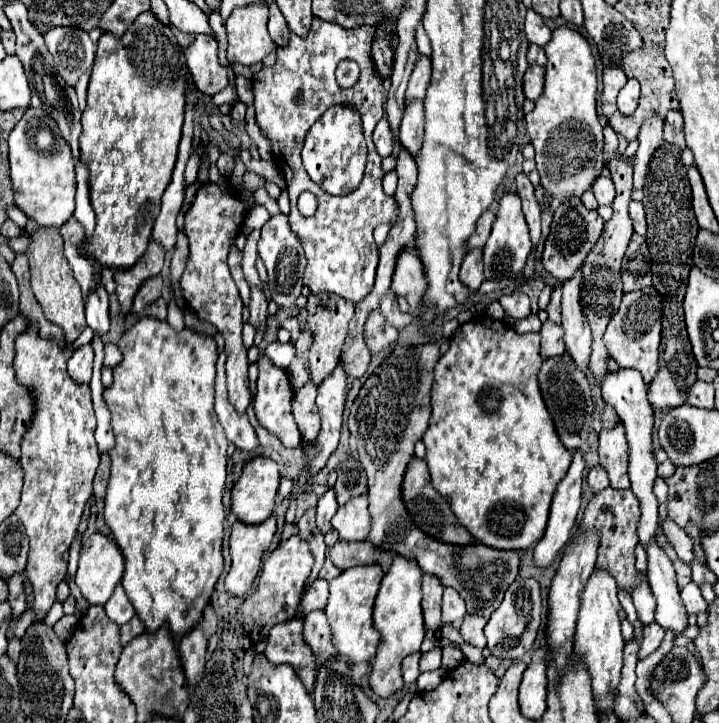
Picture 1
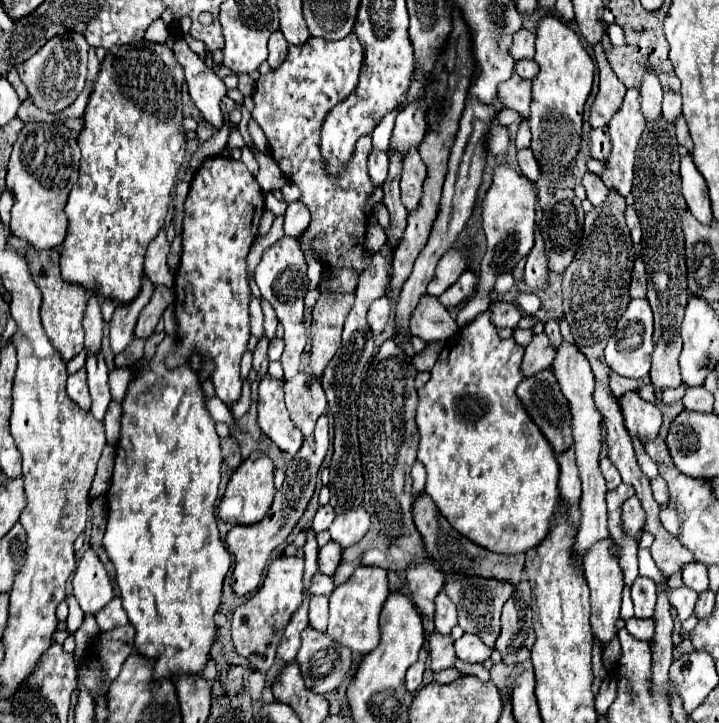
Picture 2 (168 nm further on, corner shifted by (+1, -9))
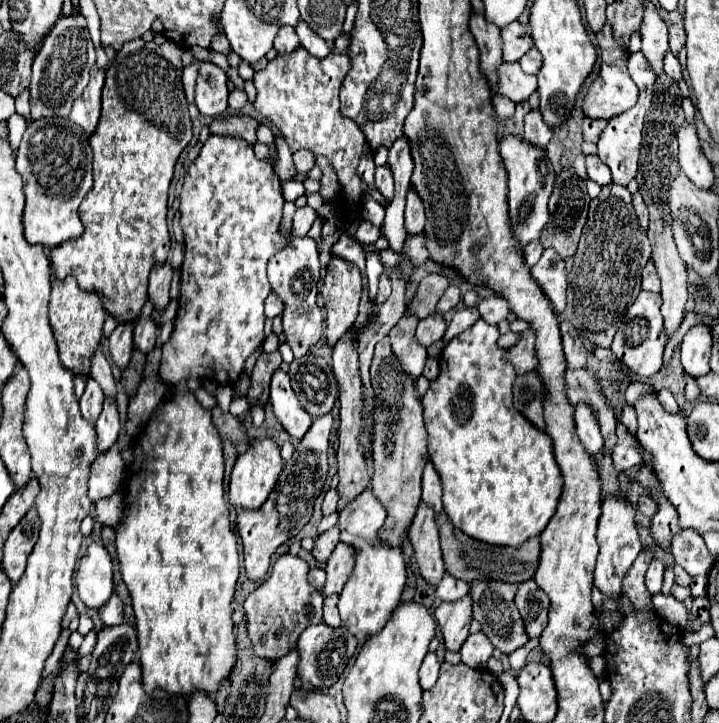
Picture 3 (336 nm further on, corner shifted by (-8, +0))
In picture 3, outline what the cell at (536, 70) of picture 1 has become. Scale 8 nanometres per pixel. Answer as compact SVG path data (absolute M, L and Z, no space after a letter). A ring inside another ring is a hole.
M517 62L497 66L497 92L513 102L525 102L537 90L537 78L527 76Z

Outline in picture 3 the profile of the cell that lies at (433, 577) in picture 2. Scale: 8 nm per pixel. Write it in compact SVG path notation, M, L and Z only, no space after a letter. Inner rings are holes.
M419 502L413 522L409 524L409 540L415 550L415 560L419 564L421 576L429 584L437 584L443 574L443 558L439 550L439 532L435 524L435 510L429 508L425 502Z

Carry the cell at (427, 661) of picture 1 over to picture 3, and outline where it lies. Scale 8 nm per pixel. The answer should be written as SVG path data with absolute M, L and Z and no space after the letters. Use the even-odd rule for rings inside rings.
M467 594L461 600L455 602L441 602L435 608L435 620L441 628L443 642L447 650L459 652L463 642L469 636L469 624L473 620L473 600L471 594Z

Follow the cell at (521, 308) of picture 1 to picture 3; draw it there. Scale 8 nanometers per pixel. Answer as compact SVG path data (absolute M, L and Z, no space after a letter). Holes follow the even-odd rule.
M487 296L477 304L477 310L487 324L499 324L507 318L509 304L501 296Z

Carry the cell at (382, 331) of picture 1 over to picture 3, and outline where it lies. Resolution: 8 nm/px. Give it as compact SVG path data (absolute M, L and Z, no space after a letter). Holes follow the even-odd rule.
M383 272L383 274L379 276L379 292L377 292L375 304L381 306L381 302L385 302L385 300L389 298L389 294L391 294L391 280L389 280L389 274Z

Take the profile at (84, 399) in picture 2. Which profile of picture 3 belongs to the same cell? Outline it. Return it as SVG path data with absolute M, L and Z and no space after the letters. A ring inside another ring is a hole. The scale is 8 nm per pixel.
M89 378L85 394L81 396L81 402L79 402L81 404L81 416L87 422L95 424L97 418L99 418L99 414L101 414L101 410L103 410L103 400L105 400L105 396L103 396L101 386L93 378Z

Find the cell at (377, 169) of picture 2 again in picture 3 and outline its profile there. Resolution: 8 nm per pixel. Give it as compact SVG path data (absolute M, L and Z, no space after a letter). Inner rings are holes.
M379 166L375 170L375 188L383 194L387 202L393 200L393 174L389 174L387 166Z

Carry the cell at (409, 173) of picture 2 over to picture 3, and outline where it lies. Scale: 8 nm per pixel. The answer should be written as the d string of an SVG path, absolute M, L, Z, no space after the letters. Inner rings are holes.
M409 190L409 198L405 206L405 230L409 236L415 236L423 232L423 226L425 226L425 210L421 206L421 200L417 200L417 194Z

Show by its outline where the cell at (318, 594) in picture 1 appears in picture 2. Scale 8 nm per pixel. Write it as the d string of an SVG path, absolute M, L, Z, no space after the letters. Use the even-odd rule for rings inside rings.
M314 595L310 599L310 627L316 631L326 631L328 623L328 597Z

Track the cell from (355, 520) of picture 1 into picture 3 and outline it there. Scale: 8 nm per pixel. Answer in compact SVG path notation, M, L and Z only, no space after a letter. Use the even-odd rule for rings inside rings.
M367 488L361 496L357 496L353 502L349 502L341 512L339 512L339 540L343 544L353 546L355 550L355 566L353 572L341 592L339 598L339 614L343 620L343 626L351 632L365 632L369 636L377 634L379 630L383 630L383 626L387 624L389 616L393 614L393 610L399 604L401 592L405 588L405 580L407 580L407 572L405 572L405 562L401 556L401 548L393 548L379 538L379 530L385 522L385 508L381 506L381 502L375 498L375 494L371 492L371 488Z

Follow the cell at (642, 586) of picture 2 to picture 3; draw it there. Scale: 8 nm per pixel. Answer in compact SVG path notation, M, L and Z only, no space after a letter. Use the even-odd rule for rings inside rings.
M655 558L651 564L649 564L649 570L645 574L645 586L651 594L657 594L661 592L661 578L663 578L663 570L665 570L665 564L661 558Z

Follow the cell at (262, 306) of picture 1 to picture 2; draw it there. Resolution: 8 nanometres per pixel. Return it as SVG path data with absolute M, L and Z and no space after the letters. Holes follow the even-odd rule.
M262 335L262 337L258 339L256 349L254 349L254 361L252 361L252 367L258 371L258 377L264 377L266 371L268 371L268 355L266 355L268 343L270 343L270 339L268 339L266 335Z

